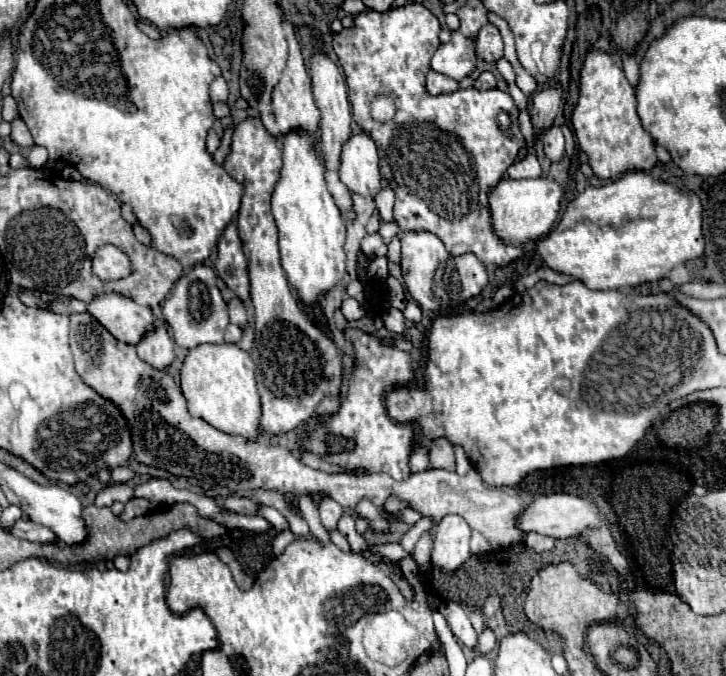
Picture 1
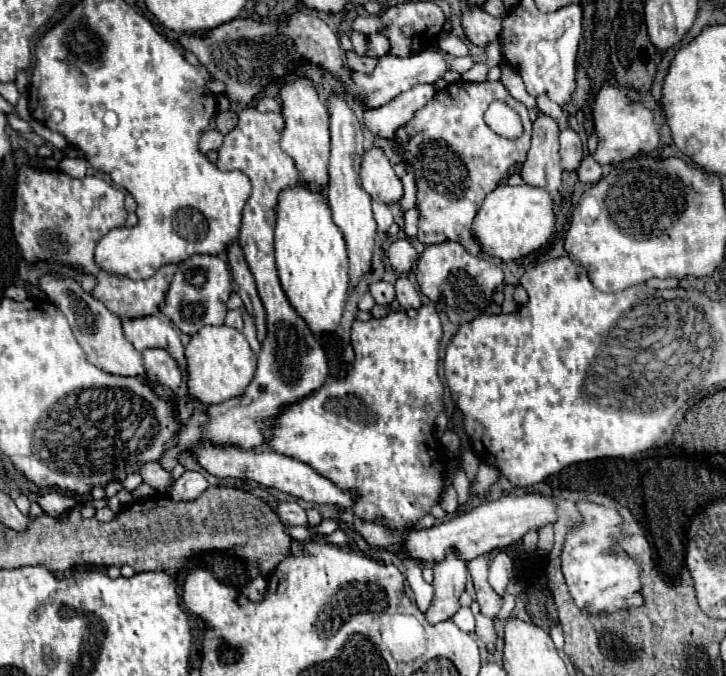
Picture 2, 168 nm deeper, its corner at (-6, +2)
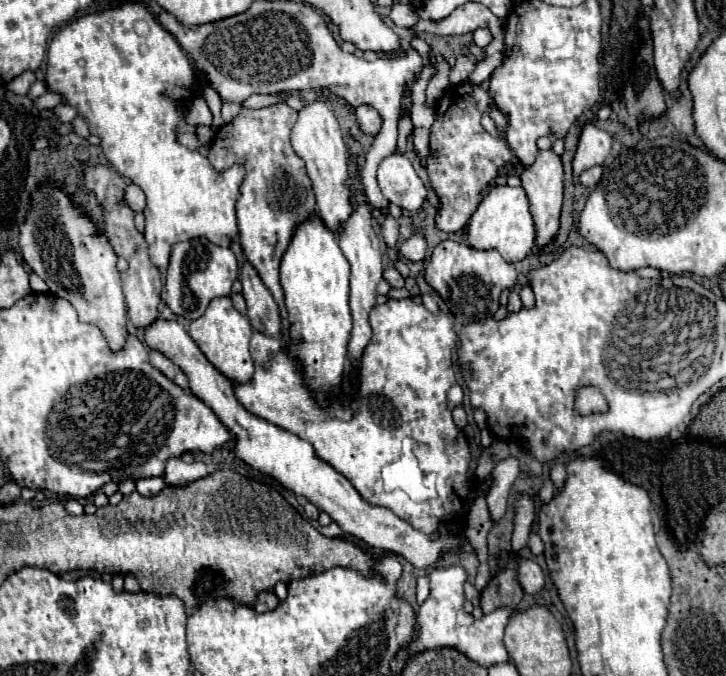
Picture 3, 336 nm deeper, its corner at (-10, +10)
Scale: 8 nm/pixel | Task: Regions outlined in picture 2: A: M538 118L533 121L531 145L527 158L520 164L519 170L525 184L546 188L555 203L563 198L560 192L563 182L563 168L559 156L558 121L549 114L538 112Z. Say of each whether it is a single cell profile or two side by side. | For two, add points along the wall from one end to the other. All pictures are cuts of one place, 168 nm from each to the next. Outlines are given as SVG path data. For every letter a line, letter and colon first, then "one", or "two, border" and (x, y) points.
A: one

